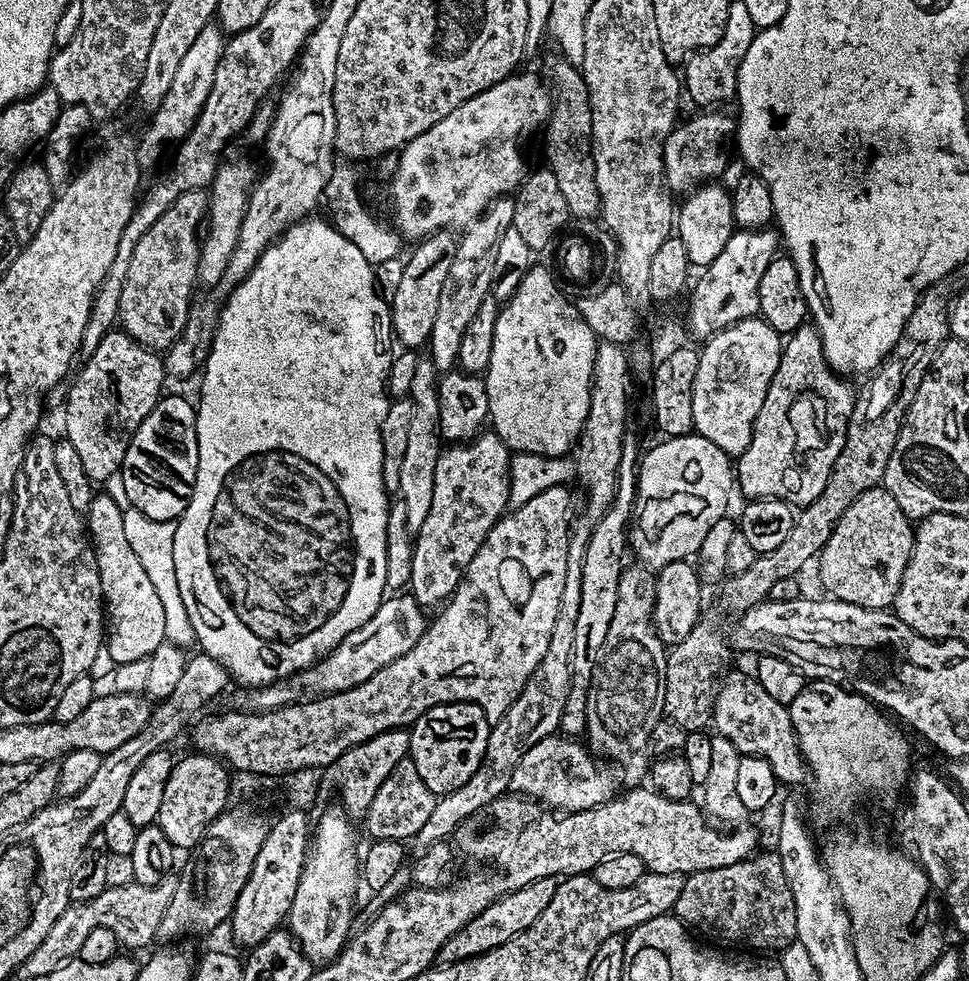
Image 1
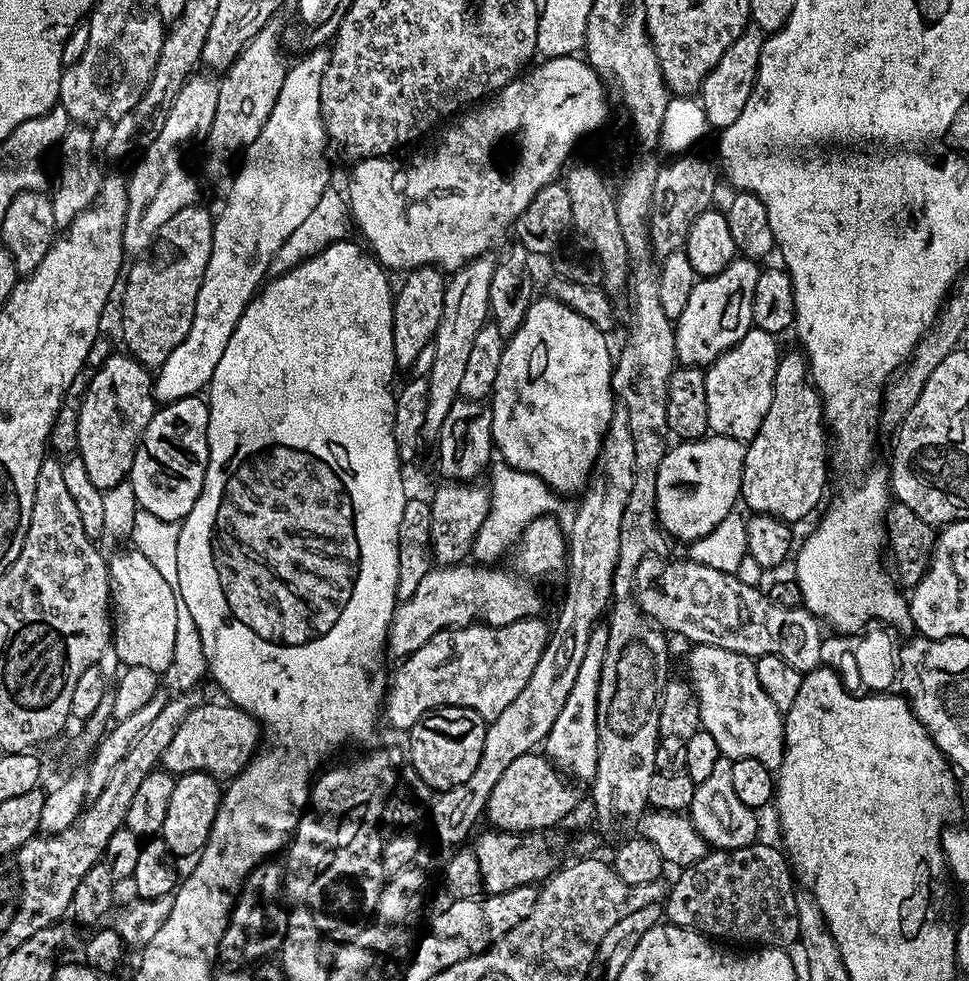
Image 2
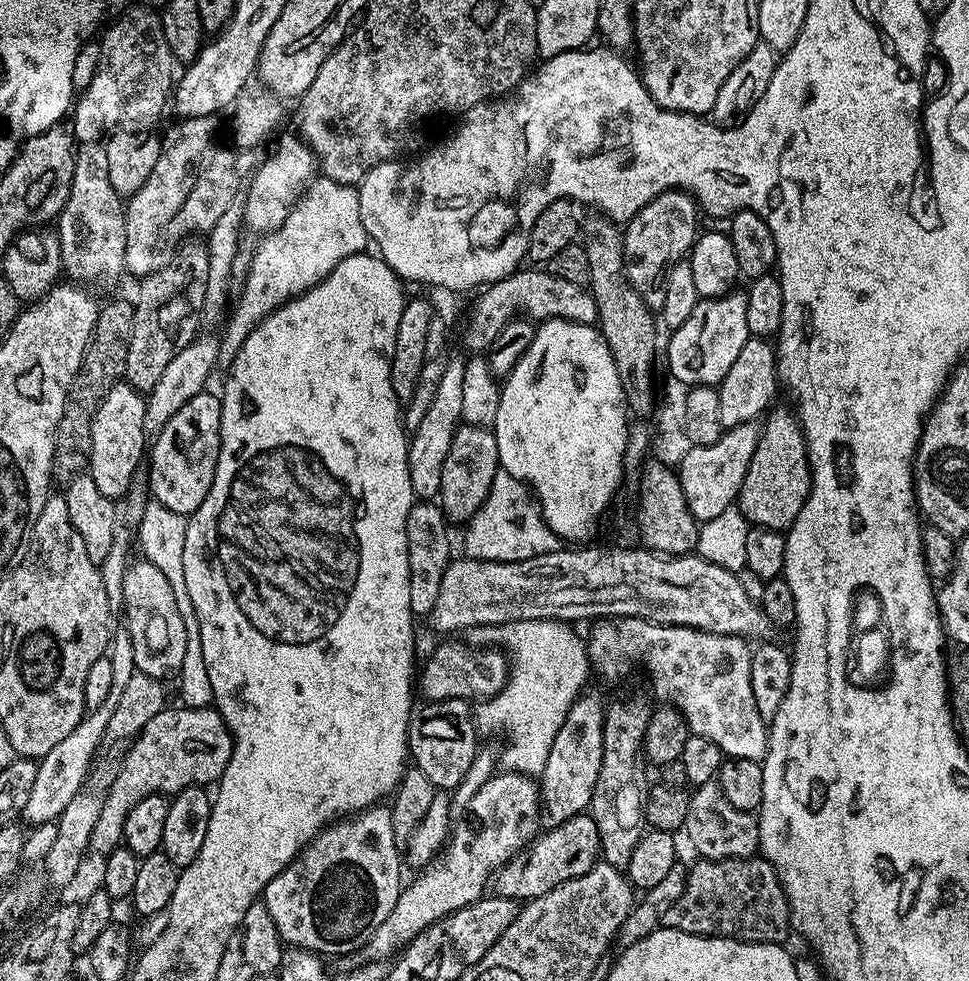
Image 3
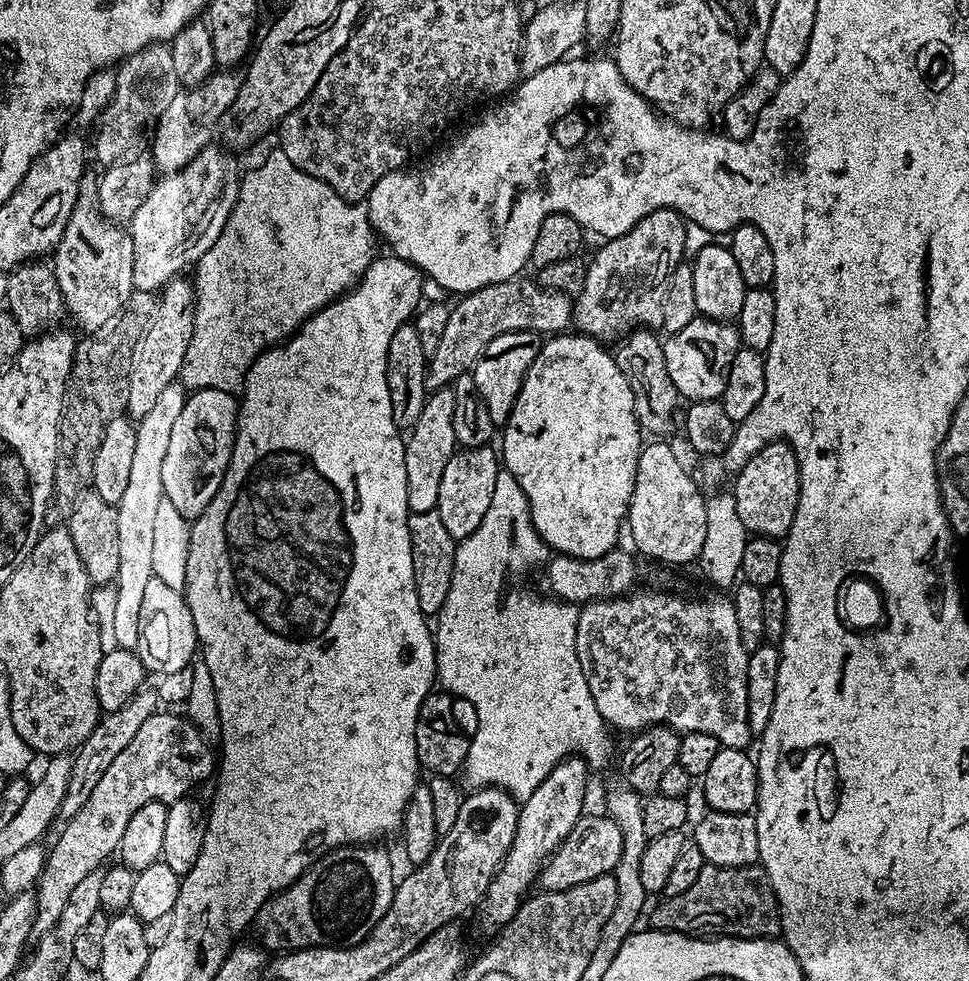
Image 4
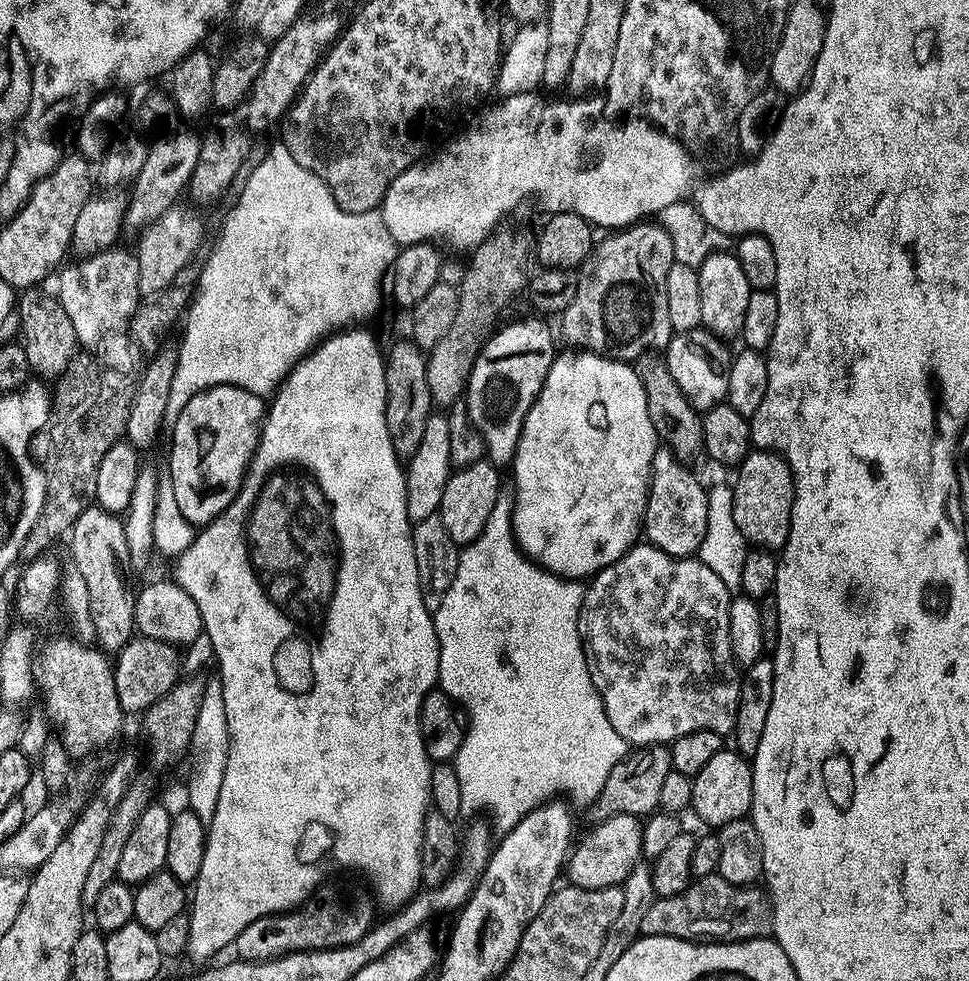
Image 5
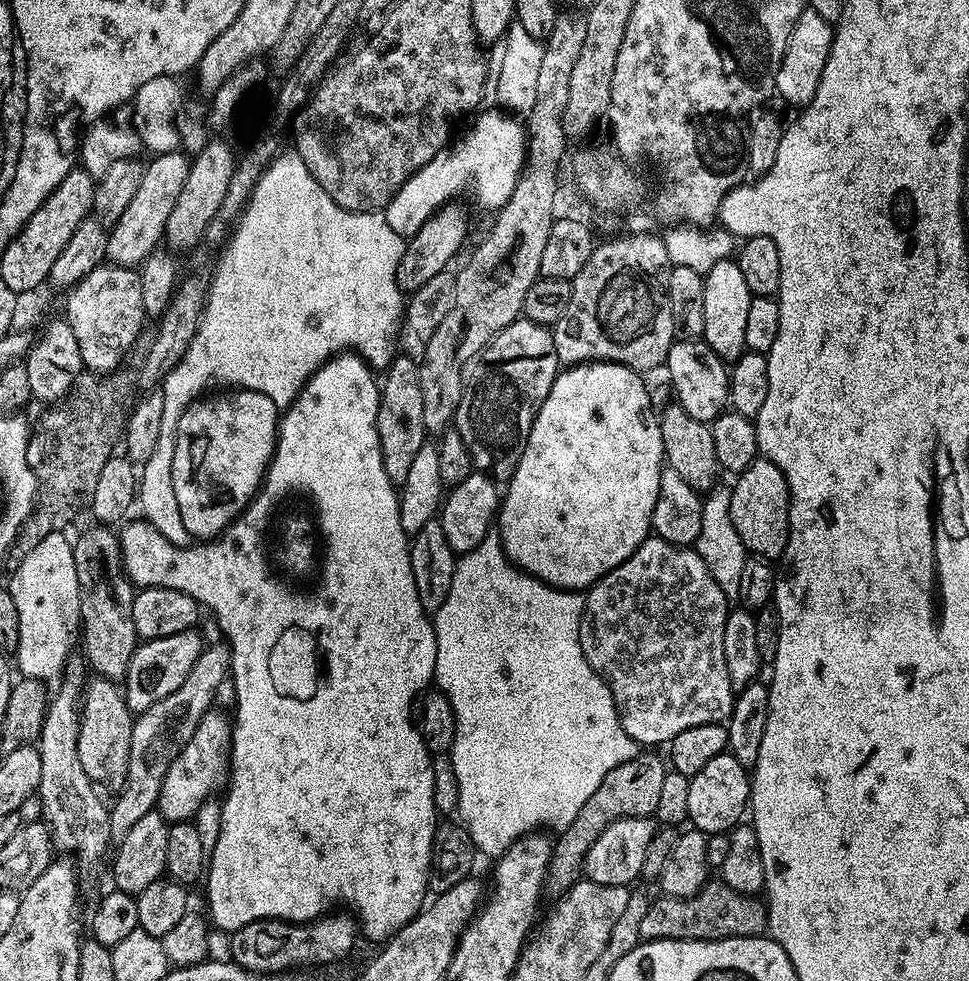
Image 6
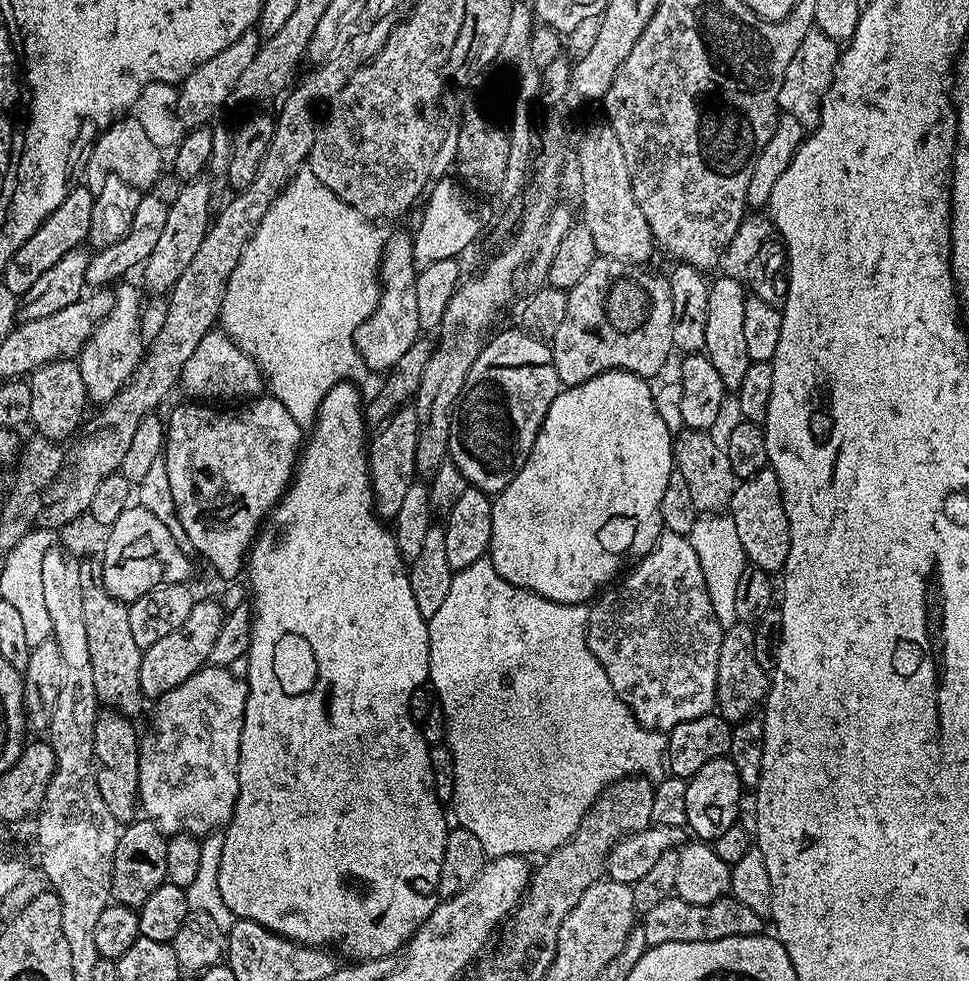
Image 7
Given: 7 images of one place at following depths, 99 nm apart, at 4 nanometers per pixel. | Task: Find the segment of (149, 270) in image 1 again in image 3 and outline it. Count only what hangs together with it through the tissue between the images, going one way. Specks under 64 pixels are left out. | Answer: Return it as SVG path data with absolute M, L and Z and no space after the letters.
M185 242L176 249L170 267L163 274L145 276L139 281L140 293L134 297L132 336L129 338L123 379L142 394L152 392L154 386L158 386L166 366L170 366L170 358L196 339L201 331L200 311L204 308L204 299L210 296L210 258L207 243L192 243L196 242Z

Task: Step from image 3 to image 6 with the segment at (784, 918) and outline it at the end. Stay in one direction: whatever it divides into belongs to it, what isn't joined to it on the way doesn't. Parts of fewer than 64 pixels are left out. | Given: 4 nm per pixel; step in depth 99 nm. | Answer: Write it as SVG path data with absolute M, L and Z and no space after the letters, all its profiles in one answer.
M709 882L690 898L661 895L649 903L642 917L641 941L725 940L743 936L763 936L769 931L768 909L763 899L730 890L722 882Z

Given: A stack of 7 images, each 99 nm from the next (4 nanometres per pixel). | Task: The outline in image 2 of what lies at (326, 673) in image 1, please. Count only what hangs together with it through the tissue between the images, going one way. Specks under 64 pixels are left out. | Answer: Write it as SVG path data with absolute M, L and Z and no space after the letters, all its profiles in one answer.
M465 562L451 566L433 566L422 578L414 598L397 603L388 628L386 648L397 658L413 656L434 634L447 628L463 628L477 622L489 628L505 628L519 620L541 615L544 600L531 579L515 571L503 572L500 566L481 566L476 562Z

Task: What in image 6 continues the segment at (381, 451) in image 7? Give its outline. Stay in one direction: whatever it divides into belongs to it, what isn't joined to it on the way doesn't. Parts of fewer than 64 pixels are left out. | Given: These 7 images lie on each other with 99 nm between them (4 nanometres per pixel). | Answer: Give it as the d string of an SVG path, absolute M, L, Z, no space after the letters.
M397 355L386 369L380 389L380 409L378 410L378 438L384 455L386 474L393 484L406 482L406 473L414 462L418 450L426 443L426 433L422 422L422 382L420 366L408 356Z

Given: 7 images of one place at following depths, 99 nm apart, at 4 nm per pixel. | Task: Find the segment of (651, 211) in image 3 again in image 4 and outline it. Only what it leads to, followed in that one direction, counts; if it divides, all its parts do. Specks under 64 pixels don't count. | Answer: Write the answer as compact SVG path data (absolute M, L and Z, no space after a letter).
M659 208L626 234L604 240L586 264L586 282L574 300L574 324L585 336L619 342L630 332L662 329L662 298L672 267L685 259L686 221L672 208Z

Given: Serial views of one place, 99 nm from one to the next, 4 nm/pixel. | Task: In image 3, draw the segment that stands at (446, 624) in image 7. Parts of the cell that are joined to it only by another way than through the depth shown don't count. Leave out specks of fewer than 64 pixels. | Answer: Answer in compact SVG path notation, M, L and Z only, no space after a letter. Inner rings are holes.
M503 470L494 474L486 502L482 502L463 532L463 555L474 560L493 560L499 564L518 562L538 554L558 552L562 548L560 536L554 534L554 530L550 530L544 520L540 501L536 499L531 487L525 481L514 478L514 474ZM519 620L471 629L473 645L495 646L508 658L508 680L504 688L479 705L478 716L490 731L501 732L508 739L498 760L509 772L539 777L570 706L585 691L584 683L590 677L588 649L582 636L572 628L575 627L563 620Z

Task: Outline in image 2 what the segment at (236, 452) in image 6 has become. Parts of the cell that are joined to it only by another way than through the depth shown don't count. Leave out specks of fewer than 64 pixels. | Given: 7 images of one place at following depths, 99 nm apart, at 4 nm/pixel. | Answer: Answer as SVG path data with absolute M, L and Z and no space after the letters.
M203 395L157 407L140 437L132 463L130 481L136 503L154 518L183 522L194 510L198 494L202 494L209 458L208 401Z

